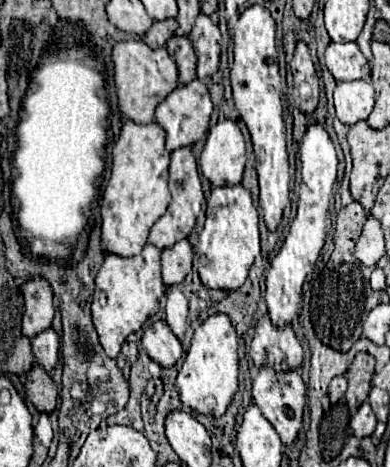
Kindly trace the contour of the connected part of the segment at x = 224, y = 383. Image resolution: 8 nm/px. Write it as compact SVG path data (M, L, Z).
M211 315L201 327L195 329L187 359L177 375L175 389L183 405L195 413L221 417L239 387L239 361L237 361L237 333L227 315Z

